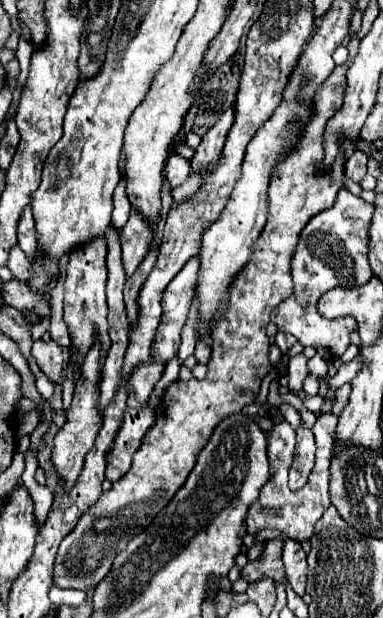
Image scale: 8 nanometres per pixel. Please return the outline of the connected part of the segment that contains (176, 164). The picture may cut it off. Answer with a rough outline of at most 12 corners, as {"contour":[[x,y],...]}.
{"contour":[[174,155],[166,163],[170,187],[182,185],[190,175],[190,161]]}

